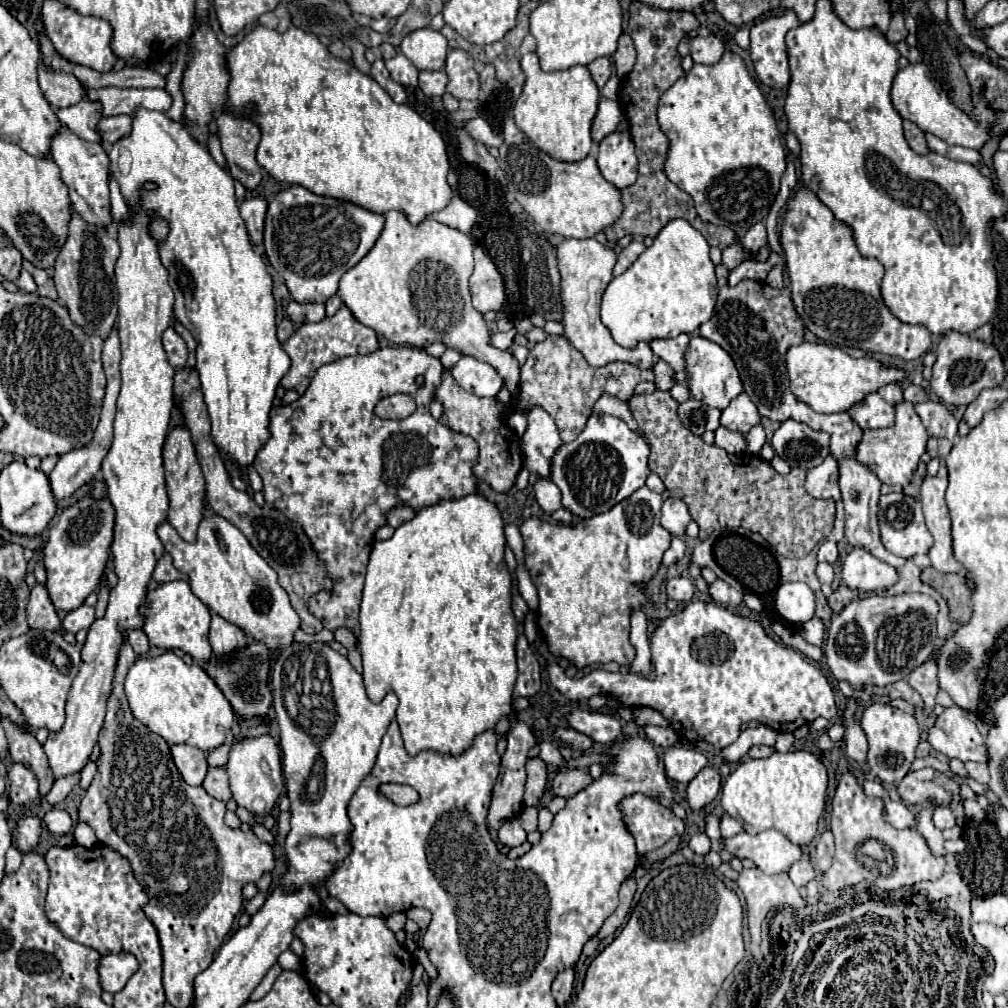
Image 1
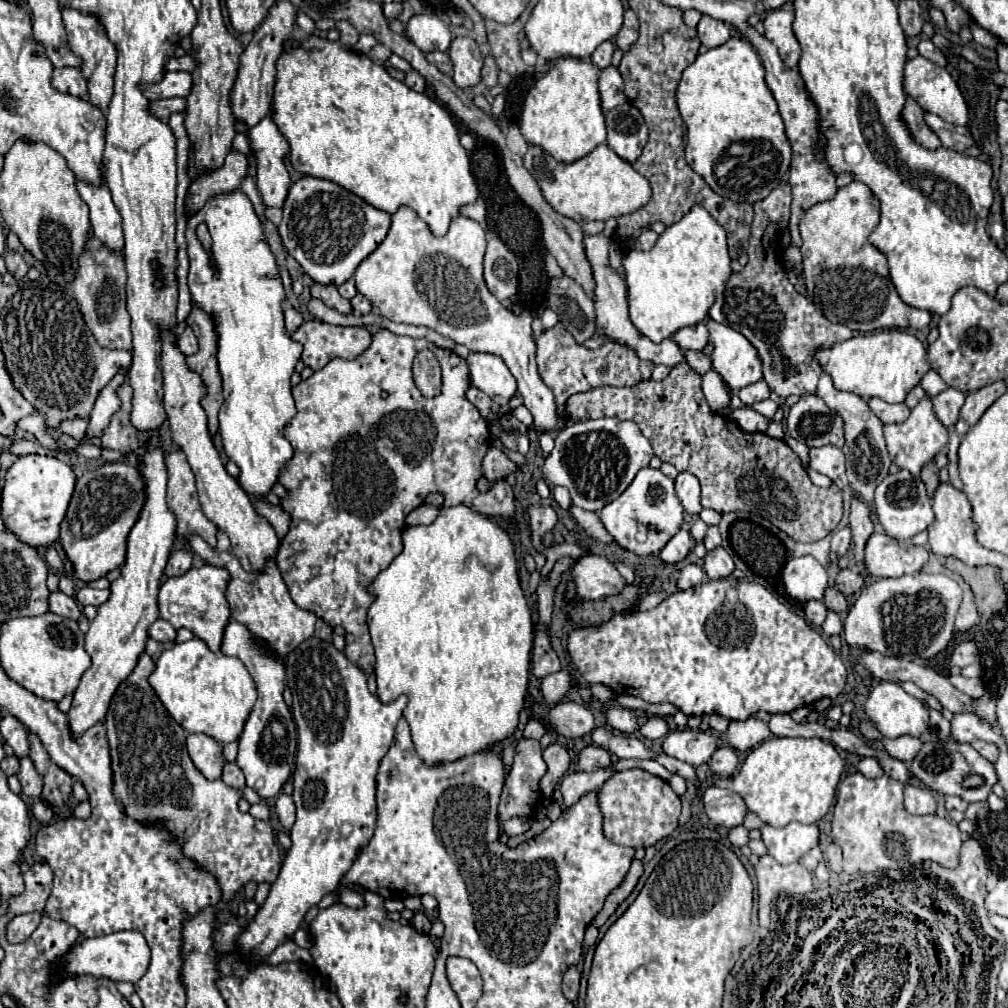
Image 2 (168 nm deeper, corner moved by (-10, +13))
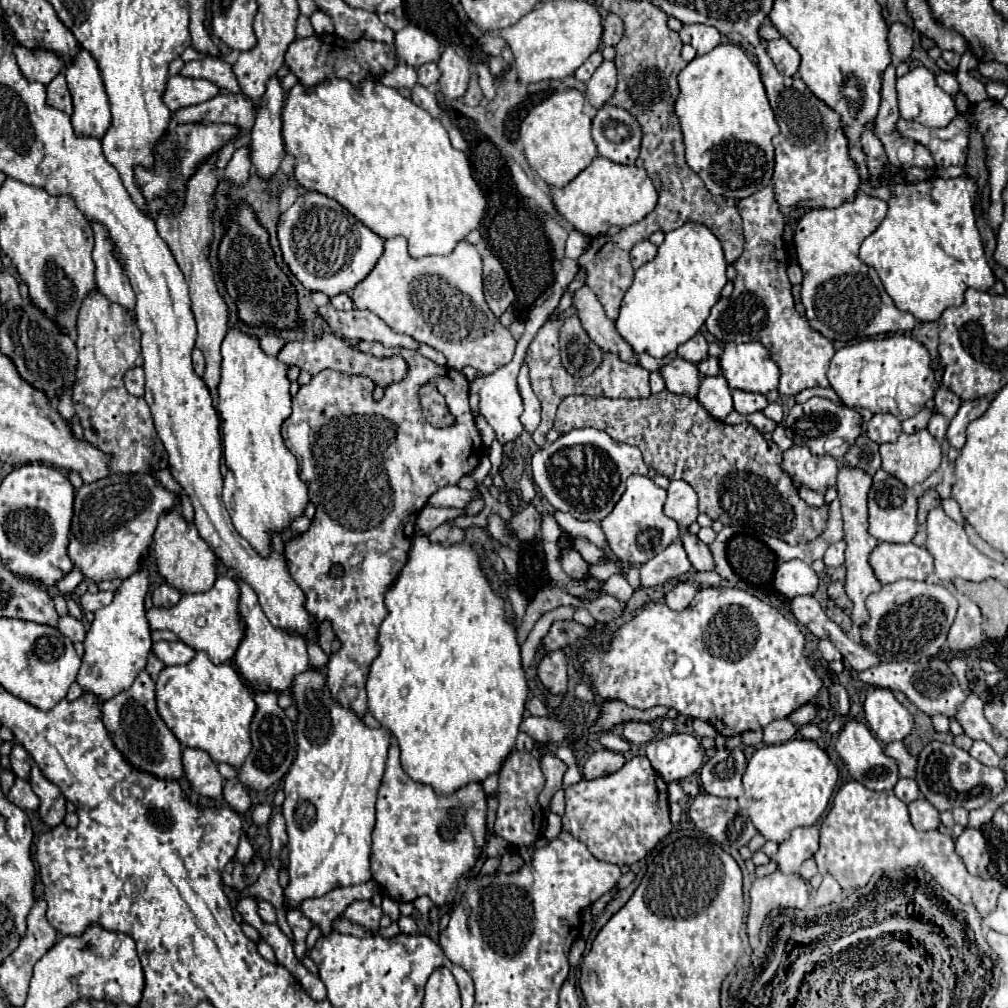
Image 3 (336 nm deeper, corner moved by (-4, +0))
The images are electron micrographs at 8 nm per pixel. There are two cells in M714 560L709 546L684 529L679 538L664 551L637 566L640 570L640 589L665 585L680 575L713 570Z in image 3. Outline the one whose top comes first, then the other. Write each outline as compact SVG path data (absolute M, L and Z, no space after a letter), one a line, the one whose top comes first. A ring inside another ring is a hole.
M684 529L680 536L684 552L690 560L694 572L708 572L713 570L714 560L709 546L699 539L698 535L692 535Z
M680 537L637 568L640 570L640 589L665 585L667 581L693 571Z

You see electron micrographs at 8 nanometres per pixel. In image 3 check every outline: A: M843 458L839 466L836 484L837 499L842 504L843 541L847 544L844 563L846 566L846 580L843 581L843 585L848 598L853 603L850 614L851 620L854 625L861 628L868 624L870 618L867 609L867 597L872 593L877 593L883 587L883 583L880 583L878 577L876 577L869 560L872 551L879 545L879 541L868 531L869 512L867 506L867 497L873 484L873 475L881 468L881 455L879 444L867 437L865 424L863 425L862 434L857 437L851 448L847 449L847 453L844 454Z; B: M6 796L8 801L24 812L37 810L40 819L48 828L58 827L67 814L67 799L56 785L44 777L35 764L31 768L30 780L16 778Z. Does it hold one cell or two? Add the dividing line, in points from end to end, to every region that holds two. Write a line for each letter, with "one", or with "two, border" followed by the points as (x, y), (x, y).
A: two, border (842, 462), (845, 461), (850, 465), (859, 466), (872, 476)
B: two, border (29, 780), (31, 790), (39, 799), (37, 809)

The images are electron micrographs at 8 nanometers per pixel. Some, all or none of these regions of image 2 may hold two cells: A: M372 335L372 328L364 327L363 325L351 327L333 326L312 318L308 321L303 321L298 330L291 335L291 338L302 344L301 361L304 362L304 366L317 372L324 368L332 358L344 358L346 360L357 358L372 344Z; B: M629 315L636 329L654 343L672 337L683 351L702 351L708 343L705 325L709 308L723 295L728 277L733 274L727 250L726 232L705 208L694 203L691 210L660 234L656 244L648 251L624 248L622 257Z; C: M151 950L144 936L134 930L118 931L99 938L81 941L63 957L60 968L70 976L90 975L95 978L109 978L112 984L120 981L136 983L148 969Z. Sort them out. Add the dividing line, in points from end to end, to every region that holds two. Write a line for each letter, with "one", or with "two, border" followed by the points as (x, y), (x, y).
A: one
B: two, border (704, 322), (680, 327), (670, 336)
C: one

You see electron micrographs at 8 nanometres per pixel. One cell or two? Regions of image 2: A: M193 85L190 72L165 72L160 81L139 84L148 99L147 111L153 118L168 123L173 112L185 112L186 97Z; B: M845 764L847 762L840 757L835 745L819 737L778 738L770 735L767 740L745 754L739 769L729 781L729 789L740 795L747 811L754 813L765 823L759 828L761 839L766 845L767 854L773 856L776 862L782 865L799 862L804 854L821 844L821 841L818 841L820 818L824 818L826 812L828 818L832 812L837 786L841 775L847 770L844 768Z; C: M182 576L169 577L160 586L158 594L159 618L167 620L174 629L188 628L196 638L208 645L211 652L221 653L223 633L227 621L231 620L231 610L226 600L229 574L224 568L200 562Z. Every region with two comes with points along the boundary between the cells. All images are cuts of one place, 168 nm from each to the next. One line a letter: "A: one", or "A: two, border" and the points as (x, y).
A: two, border (185, 97), (174, 96), (149, 101)
B: two, border (765, 823), (775, 826), (786, 825), (790, 821), (819, 824)
C: one

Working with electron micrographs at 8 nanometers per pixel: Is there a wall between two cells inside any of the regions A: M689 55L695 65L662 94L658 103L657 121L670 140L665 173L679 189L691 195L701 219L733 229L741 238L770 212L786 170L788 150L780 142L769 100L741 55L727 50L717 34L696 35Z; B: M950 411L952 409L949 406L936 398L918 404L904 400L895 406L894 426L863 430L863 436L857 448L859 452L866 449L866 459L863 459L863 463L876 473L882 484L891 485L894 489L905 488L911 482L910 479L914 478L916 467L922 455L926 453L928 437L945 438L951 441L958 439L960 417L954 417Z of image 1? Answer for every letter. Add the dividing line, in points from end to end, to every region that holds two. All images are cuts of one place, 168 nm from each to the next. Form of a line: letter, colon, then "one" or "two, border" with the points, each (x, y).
A: two, border (727, 50), (717, 61), (711, 64), (695, 64)
B: two, border (915, 404), (914, 410), (929, 436)

